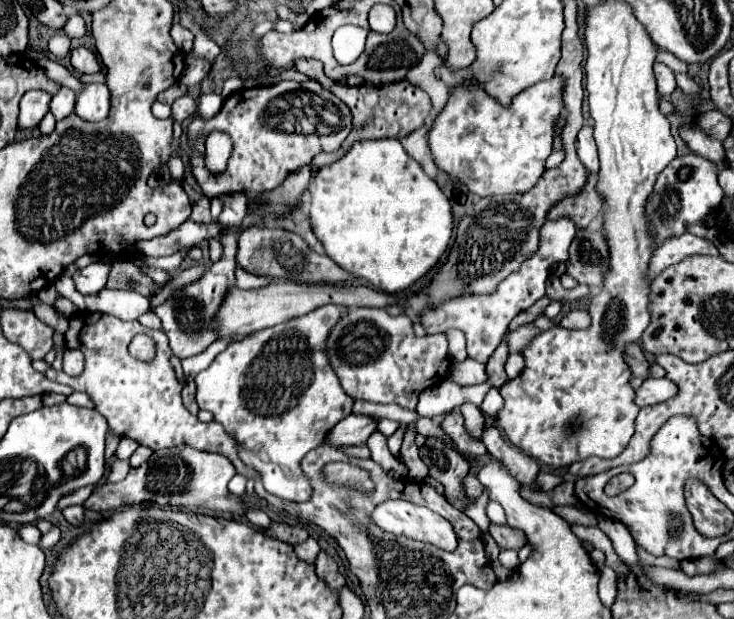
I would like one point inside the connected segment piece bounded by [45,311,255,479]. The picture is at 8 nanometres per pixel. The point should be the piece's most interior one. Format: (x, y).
(142, 401)

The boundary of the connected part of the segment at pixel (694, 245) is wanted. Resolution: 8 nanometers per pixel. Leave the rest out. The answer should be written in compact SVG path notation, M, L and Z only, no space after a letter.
M691 233L667 239L657 247L657 251L649 263L651 265L649 279L655 279L665 267L679 263L681 259L685 259L689 255L717 255L717 247L713 245L713 241L691 235Z

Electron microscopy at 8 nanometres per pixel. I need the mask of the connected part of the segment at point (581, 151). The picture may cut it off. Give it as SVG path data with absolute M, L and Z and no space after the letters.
M583 125L577 135L577 155L579 161L587 167L589 173L599 171L599 157L597 157L597 145L593 137L593 127Z

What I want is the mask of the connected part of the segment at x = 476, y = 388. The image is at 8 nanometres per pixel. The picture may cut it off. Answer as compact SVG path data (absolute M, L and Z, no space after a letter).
M441 381L441 383L437 383L437 387L431 387L429 391L421 393L419 403L417 403L417 413L423 417L435 417L435 415L443 415L447 411L455 411L465 401L479 405L489 389L491 389L489 383L461 387L453 381Z

